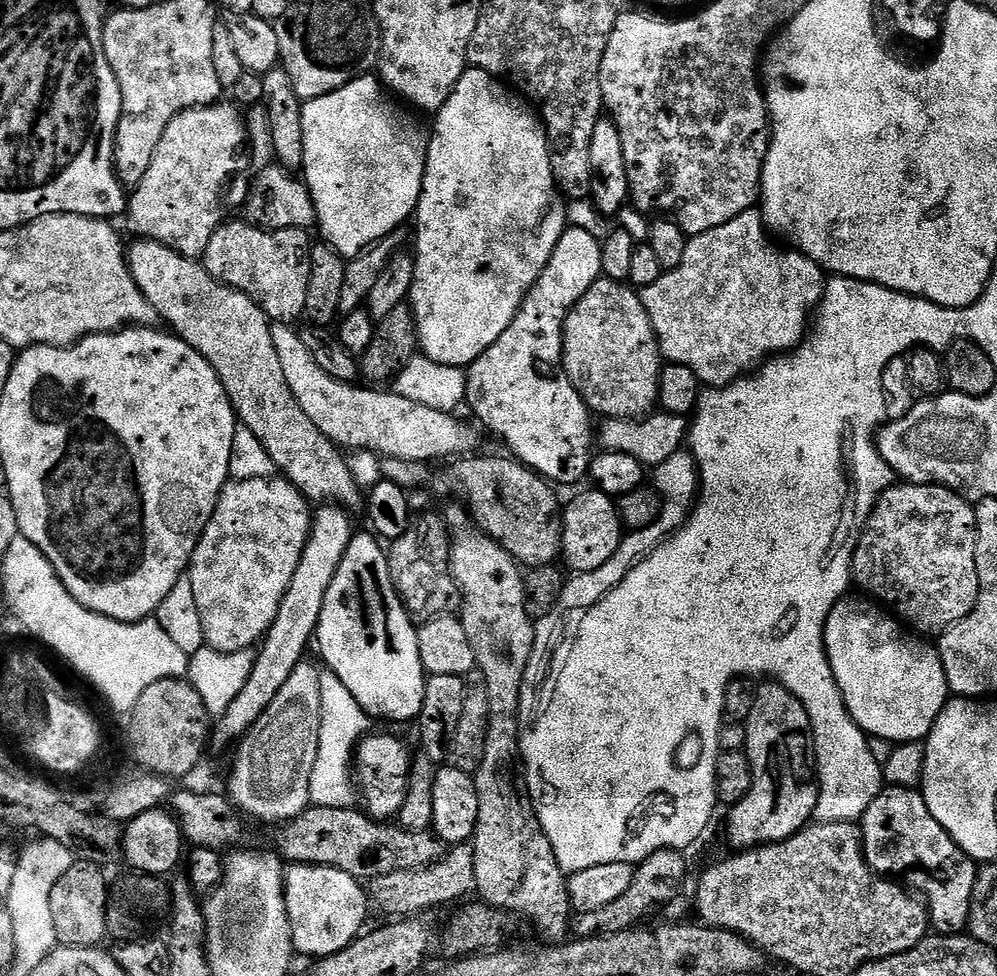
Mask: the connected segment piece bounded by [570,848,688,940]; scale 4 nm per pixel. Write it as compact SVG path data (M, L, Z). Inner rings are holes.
M666 848L659 849L657 853L650 854L645 860L639 861L635 865L634 882L630 882L626 894L622 894L622 898L617 898L615 902L602 906L602 910L579 913L571 921L571 935L577 940L589 940L637 927L643 921L640 920L643 916L648 916L655 908L670 903L683 890L684 883L688 880L688 864L684 861L684 856L683 851Z

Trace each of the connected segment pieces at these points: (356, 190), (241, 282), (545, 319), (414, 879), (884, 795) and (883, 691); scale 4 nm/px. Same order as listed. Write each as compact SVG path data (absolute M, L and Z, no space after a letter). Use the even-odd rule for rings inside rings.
M361 74L346 86L304 104L302 179L308 185L308 193L314 202L318 232L325 236L321 237L328 247L345 258L357 256L365 248L371 248L404 226L400 224L413 219L422 194L428 136L411 114L407 107L401 106L389 95L383 83L372 74Z
M236 220L233 224L221 223L220 227L214 230L210 238L210 246L206 246L202 257L203 266L218 282L237 288L242 294L249 296L266 313L269 321L291 325L296 322L292 320L304 316L306 290L310 286L313 241L308 241L309 233L302 228L270 232L266 228L241 220Z
M565 227L562 238L558 238L558 246L554 246L554 254L550 254L550 262L542 270L542 274L534 282L534 286L529 290L527 296L524 297L522 306L518 310L518 314L514 318L514 322L510 322L510 326L498 338L498 342L494 342L494 346L490 346L483 352L473 364L467 369L467 407L472 407L472 412L493 432L496 436L504 439L504 444L509 448L507 451L511 453L515 459L527 468L537 472L539 476L551 482L553 485L560 484L576 484L580 479L588 476L588 466L590 457L594 452L594 424L592 428L593 413L587 404L578 394L578 390L570 382L570 378L565 374L563 367L558 363L564 358L564 319L568 317L568 311L577 304L579 300L586 294L586 290L590 290L590 286L602 276L602 244L592 232L587 232L584 228Z
M471 843L467 844L458 844L452 847L449 847L447 851L445 851L444 857L439 860L436 864L431 864L430 866L426 866L425 868L415 868L414 870L398 870L394 874L386 874L385 876L378 877L377 880L371 881L370 884L370 896L371 899L374 901L375 907L376 904L378 907L381 908L382 911L385 912L385 917L388 918L416 918L419 917L421 914L428 914L424 912L428 912L431 908L440 908L443 904L452 904L455 900L463 901L465 898L463 896L473 895L474 889L476 886L476 879L474 878L474 850L472 849Z
M885 787L870 802L858 827L864 837L864 861L870 865L877 876L885 878L901 878L913 893L919 894L929 913L930 924L939 935L959 936L967 929L970 918L970 906L972 895L976 889L976 878L978 875L977 861L965 856L961 848L956 847L954 838L946 834L946 830L930 814L930 810L924 801L923 791L913 788Z
M859 595L851 596L839 600L824 623L824 645L830 670L834 670L834 678L838 682L838 690L842 690L842 698L854 722L869 737L877 736L891 742L923 741L950 699L946 670L942 666L939 651L924 641L927 639L909 631L879 603Z

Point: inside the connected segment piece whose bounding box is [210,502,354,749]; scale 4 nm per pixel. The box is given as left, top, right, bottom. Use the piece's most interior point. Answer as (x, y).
(282, 649)

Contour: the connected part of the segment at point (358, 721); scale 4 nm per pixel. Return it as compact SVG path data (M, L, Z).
M324 670L320 673L322 690L322 718L318 738L318 762L314 762L314 774L310 774L310 798L321 808L346 808L354 796L354 749L369 735L370 718L354 702L354 694L342 686L342 678Z

